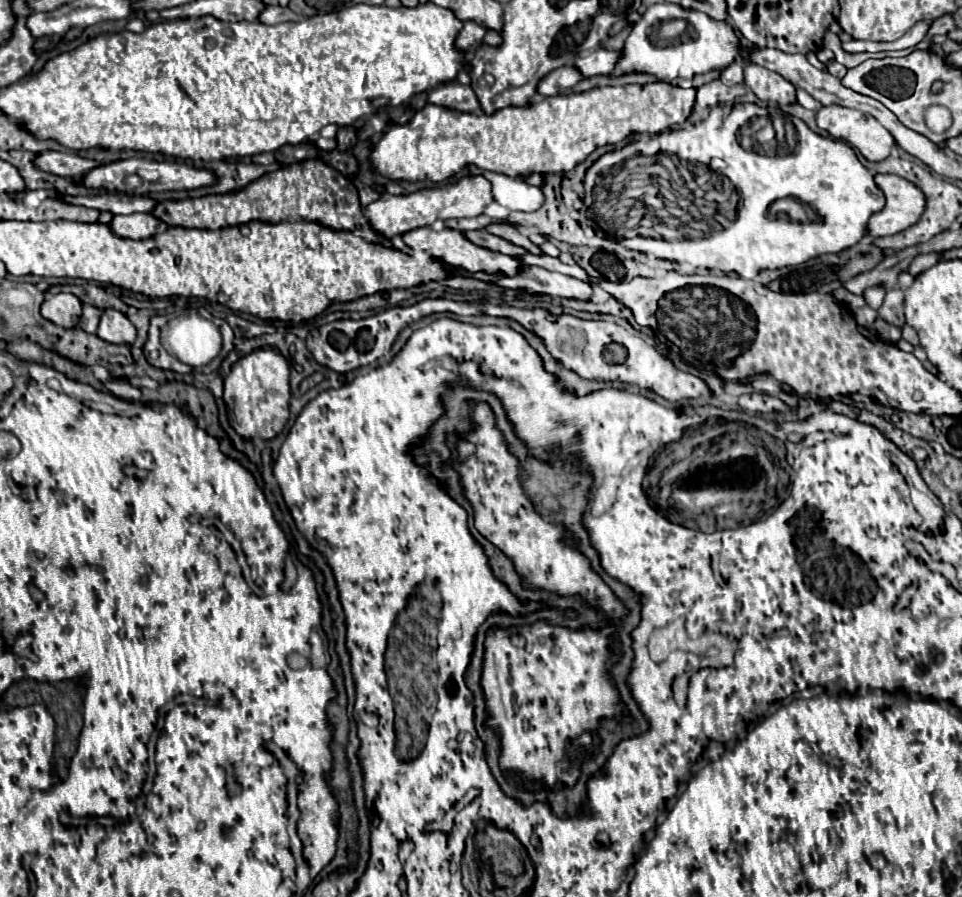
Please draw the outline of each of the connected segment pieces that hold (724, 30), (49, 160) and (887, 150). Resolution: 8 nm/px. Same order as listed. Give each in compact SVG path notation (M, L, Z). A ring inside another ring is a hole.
M663 3L663 5L649 7L647 13L635 23L631 35L627 37L625 49L623 49L625 55L617 63L613 75L617 77L617 75L631 73L631 71L635 71L635 73L641 71L641 73L657 75L663 81L671 81L675 77L691 79L693 75L705 75L711 69L725 69L729 63L735 61L737 51L739 51L739 39L735 37L733 29L731 29L731 25L727 21L713 21L705 13L689 11L689 9L683 9L683 7L675 5L675 3ZM673 19L685 19L687 23L691 23L691 27L695 29L697 37L691 37L691 41L687 41L687 43L657 47L651 41L655 25L661 23L661 21L673 21Z
M43 151L39 153L35 165L39 165L43 171L49 171L59 177L83 177L93 167L99 167L97 161L85 159L77 153L61 153L61 151Z
M841 105L821 107L817 111L817 125L833 139L847 141L851 147L859 149L867 161L881 161L889 157L895 147L893 135L875 117L857 109Z

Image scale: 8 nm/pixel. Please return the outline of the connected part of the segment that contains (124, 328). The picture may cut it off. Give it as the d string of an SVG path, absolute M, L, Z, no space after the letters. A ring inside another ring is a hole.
M105 309L101 315L101 323L97 335L109 343L133 343L135 341L135 327L133 323L115 309Z

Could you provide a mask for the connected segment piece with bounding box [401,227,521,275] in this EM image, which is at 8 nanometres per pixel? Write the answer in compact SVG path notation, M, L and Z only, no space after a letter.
M419 227L417 231L407 231L405 235L401 235L405 245L411 249L411 251L425 251L429 253L431 257L439 259L441 263L449 265L449 267L461 267L469 273L475 273L475 271L487 271L487 273L505 273L505 275L515 275L519 271L519 261L515 261L513 257L509 255L501 255L501 253L493 253L489 249L483 249L483 247L477 247L473 245L461 231L453 231L453 229L441 229L441 231L433 231L431 227Z

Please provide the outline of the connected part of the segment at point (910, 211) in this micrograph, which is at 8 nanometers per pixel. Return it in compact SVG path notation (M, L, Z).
M875 175L875 183L883 189L887 205L883 211L875 213L869 219L869 235L885 237L895 235L899 231L909 229L917 219L921 219L921 211L925 211L925 195L921 195L919 187L913 187L907 179L899 175Z

